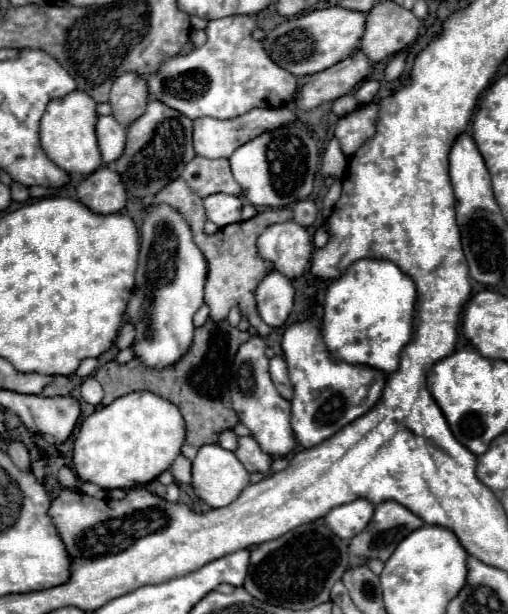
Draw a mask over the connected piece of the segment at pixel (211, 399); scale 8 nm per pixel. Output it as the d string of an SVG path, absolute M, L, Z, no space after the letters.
M206 321L194 333L194 343L188 353L168 369L148 369L142 367L136 359L128 361L126 365L118 365L116 361L106 363L102 369L96 371L96 381L104 387L102 405L110 405L114 399L134 393L134 391L150 391L162 395L162 399L174 403L184 421L186 421L186 441L182 445L182 455L194 459L198 449L208 443L218 441L218 433L224 429L232 429L238 423L238 417L230 403L228 391L228 375L234 361L236 351L242 343L250 339L248 331L238 331L228 325L228 321Z

